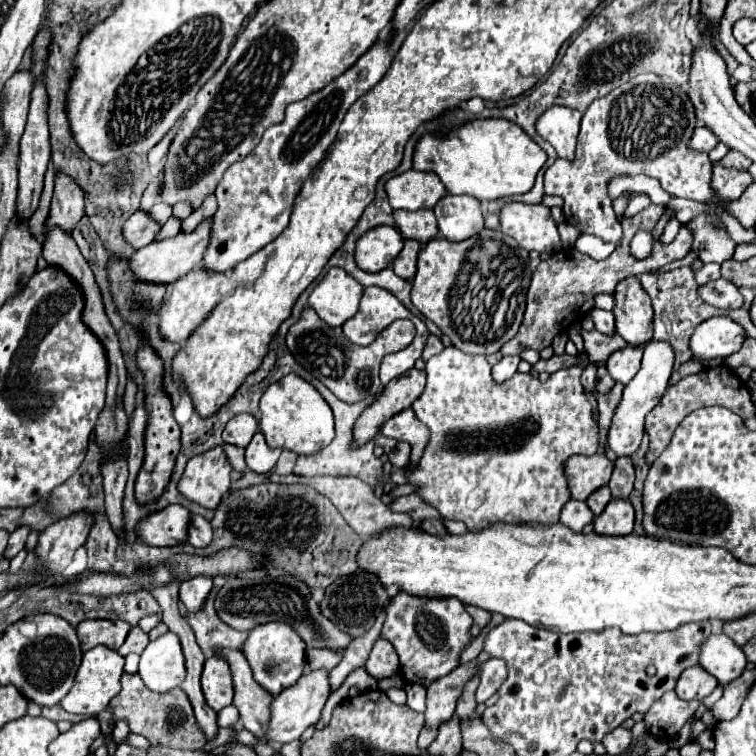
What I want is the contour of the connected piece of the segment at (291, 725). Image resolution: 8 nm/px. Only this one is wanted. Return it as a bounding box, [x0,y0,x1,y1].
[267,671,329,745]

